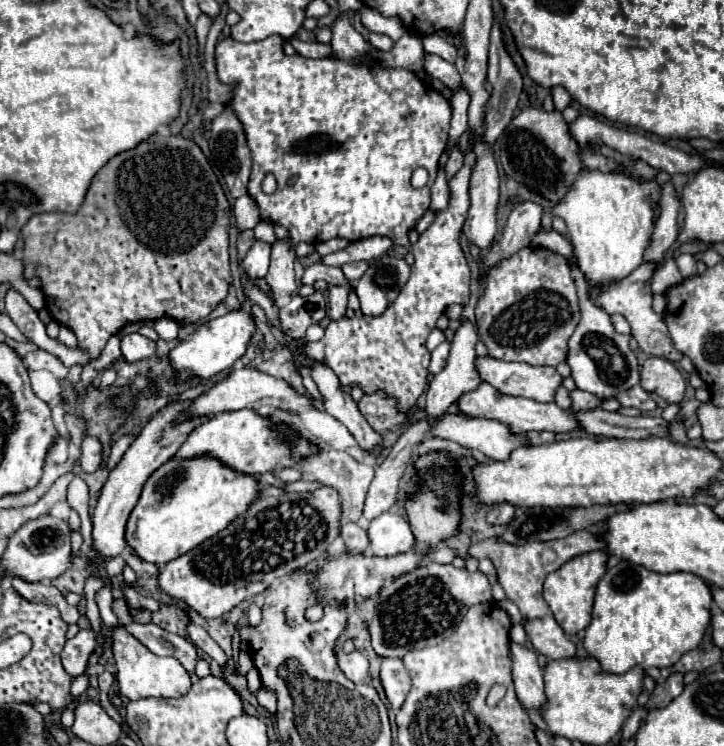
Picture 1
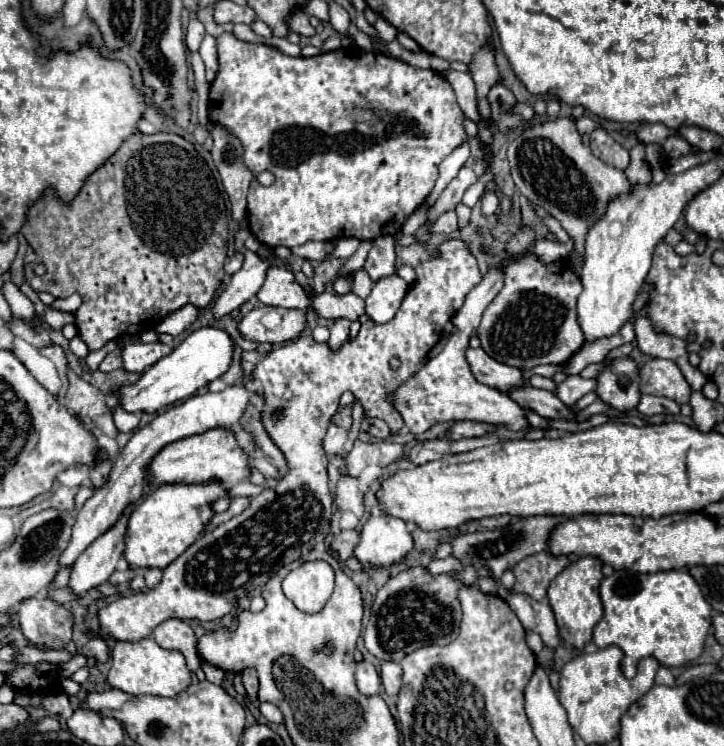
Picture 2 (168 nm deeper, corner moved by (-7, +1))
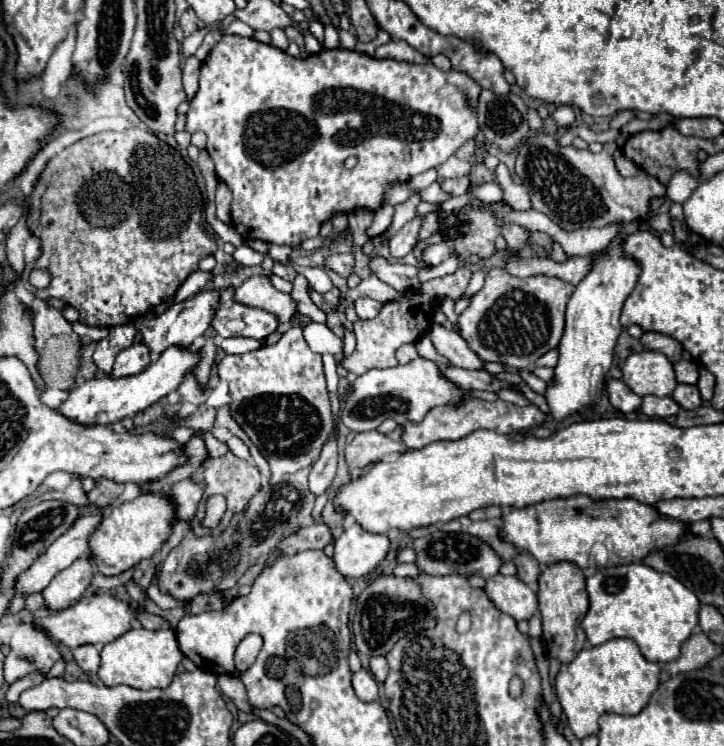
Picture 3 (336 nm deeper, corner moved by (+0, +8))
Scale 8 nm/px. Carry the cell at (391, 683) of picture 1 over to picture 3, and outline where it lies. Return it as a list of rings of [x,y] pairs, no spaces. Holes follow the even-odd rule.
[[[374,656],[374,658],[370,658],[370,672],[374,674],[374,678],[378,680],[378,682],[384,682],[386,680],[386,676],[388,676],[388,662],[386,662],[386,658],[384,656]]]

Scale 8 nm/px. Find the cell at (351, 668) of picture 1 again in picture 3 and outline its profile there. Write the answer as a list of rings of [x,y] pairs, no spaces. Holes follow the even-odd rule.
[[[364,668],[352,674],[352,688],[354,688],[356,696],[364,702],[370,702],[370,700],[378,698],[378,684],[376,684],[374,676]]]

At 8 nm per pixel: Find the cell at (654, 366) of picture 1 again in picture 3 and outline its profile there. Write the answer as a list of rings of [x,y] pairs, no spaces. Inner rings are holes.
[[[636,352],[628,356],[622,368],[622,380],[638,396],[672,396],[678,386],[670,360],[660,352]]]

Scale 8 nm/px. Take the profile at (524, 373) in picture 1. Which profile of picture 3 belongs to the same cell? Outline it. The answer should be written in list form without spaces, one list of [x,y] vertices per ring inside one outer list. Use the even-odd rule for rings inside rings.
[[[432,326],[430,330],[430,340],[436,346],[438,354],[450,360],[452,366],[464,368],[464,370],[482,370],[484,362],[480,356],[466,344],[466,340],[454,332],[454,330],[444,330],[442,326]]]

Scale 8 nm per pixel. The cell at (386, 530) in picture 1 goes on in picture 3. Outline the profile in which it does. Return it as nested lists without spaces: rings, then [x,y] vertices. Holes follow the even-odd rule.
[[[354,522],[334,542],[336,570],[346,578],[368,576],[386,558],[388,548],[388,536],[366,532]]]

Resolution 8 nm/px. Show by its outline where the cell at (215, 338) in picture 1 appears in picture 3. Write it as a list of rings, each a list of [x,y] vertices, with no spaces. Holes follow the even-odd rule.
[[[170,346],[166,348],[154,362],[148,364],[146,370],[134,376],[124,378],[92,378],[84,382],[82,386],[76,386],[64,404],[58,408],[60,414],[64,414],[70,420],[76,420],[80,424],[112,424],[126,416],[134,416],[136,412],[146,410],[154,402],[162,400],[170,392],[174,392],[186,378],[186,374],[192,374],[196,366],[200,364],[200,350],[182,348],[182,346]]]

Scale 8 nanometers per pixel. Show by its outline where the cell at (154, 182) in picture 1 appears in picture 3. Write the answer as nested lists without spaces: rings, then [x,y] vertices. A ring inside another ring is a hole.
[[[132,128],[132,130],[124,130],[124,132],[100,132],[100,134],[82,138],[82,140],[74,142],[72,146],[64,148],[60,154],[56,154],[54,158],[48,160],[48,164],[46,164],[42,176],[40,176],[40,182],[44,182],[46,192],[44,192],[44,196],[40,200],[42,202],[40,204],[40,220],[38,220],[40,230],[34,230],[34,234],[40,240],[42,254],[40,254],[40,258],[36,262],[26,264],[20,280],[38,298],[42,298],[42,300],[46,296],[60,298],[66,304],[70,304],[72,308],[76,308],[78,314],[80,314],[80,322],[86,324],[86,326],[108,328],[108,326],[120,326],[120,324],[128,324],[128,322],[138,320],[140,316],[148,314],[152,308],[160,306],[166,298],[174,296],[176,290],[178,290],[178,286],[186,280],[186,276],[192,274],[194,270],[198,270],[198,262],[202,258],[206,258],[208,254],[214,254],[216,252],[216,236],[214,234],[206,234],[206,226],[204,226],[204,206],[206,206],[206,200],[204,200],[204,196],[202,196],[202,192],[200,192],[198,184],[196,184],[196,176],[194,176],[192,168],[186,164],[186,160],[182,158],[182,154],[176,148],[172,148],[166,142],[162,142],[156,134],[152,134],[148,130]],[[34,268],[48,268],[50,270],[52,282],[50,282],[48,288],[36,290],[28,282],[28,274]]]

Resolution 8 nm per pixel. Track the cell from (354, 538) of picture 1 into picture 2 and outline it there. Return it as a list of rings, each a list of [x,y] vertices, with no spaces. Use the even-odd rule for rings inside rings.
[[[341,531],[333,541],[331,541],[331,549],[337,551],[339,559],[345,561],[353,555],[353,549],[359,541],[359,533],[357,531]]]

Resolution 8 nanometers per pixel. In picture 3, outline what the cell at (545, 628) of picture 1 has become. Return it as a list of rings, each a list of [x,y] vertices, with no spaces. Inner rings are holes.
[[[496,574],[486,580],[486,594],[502,610],[510,614],[514,620],[530,620],[538,610],[538,596],[516,576]]]

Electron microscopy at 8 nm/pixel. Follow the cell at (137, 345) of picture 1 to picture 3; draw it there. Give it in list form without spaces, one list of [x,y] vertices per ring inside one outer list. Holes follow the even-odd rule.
[[[136,342],[130,348],[124,348],[118,356],[116,356],[116,364],[114,364],[114,378],[120,376],[132,376],[142,372],[146,366],[150,364],[150,348],[144,342]]]

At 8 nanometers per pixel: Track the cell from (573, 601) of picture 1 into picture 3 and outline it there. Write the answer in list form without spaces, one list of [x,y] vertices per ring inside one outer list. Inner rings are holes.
[[[556,562],[542,570],[538,584],[540,584],[538,602],[540,602],[542,632],[544,632],[542,638],[544,638],[546,650],[550,656],[558,658],[560,662],[572,662],[576,656],[576,650],[574,650],[576,626],[586,616],[590,606],[584,572],[574,562]]]

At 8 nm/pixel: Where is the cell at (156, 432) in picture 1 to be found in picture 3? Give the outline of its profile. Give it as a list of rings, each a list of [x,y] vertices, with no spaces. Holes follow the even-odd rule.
[[[82,556],[74,560],[66,570],[58,572],[52,582],[42,590],[46,606],[54,610],[64,610],[70,604],[78,602],[86,588],[90,586],[90,580],[94,576],[94,564],[90,556]]]

